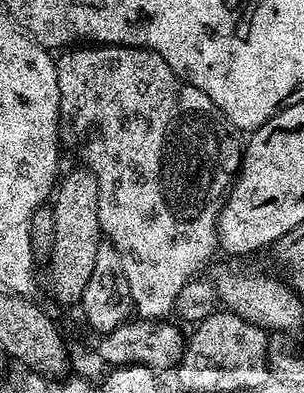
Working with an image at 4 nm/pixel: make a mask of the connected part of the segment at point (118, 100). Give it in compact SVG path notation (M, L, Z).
M82 45L77 49L66 49L57 56L58 84L60 85L60 127L63 132L78 135L82 142L82 159L86 170L90 171L98 186L98 216L103 236L119 251L123 263L122 277L125 290L138 319L165 320L174 310L174 302L180 289L199 274L198 271L218 247L218 214L223 209L224 200L242 165L244 139L237 127L220 113L220 109L200 89L185 83L164 61L164 57L144 47L115 47L113 45Z

